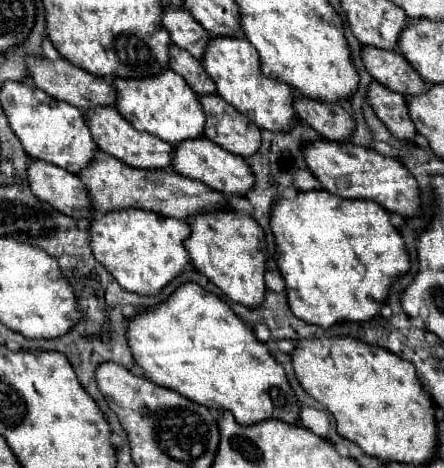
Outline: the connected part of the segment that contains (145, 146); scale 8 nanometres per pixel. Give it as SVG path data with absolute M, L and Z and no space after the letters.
M108 105L94 107L94 109L84 113L84 121L90 127L92 139L98 145L98 149L120 159L120 161L124 161L126 165L138 167L138 169L168 169L170 167L172 145L150 135L150 133L140 133L134 127L126 125L126 119L120 113L116 113L114 107L108 107Z

